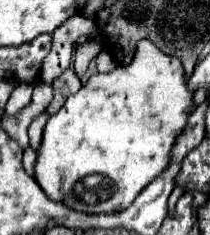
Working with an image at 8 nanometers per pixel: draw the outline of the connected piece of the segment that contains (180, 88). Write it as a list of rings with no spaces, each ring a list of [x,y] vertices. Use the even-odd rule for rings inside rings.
[[[140,40],[128,66],[116,66],[112,72],[90,76],[86,86],[72,94],[64,106],[52,118],[48,118],[34,168],[36,182],[52,200],[62,200],[80,212],[120,212],[170,166],[172,148],[178,136],[184,132],[192,108],[194,92],[188,88],[182,62],[160,52],[150,40]],[[88,174],[102,174],[114,182],[114,194],[106,202],[90,206],[74,196],[74,184]]]

